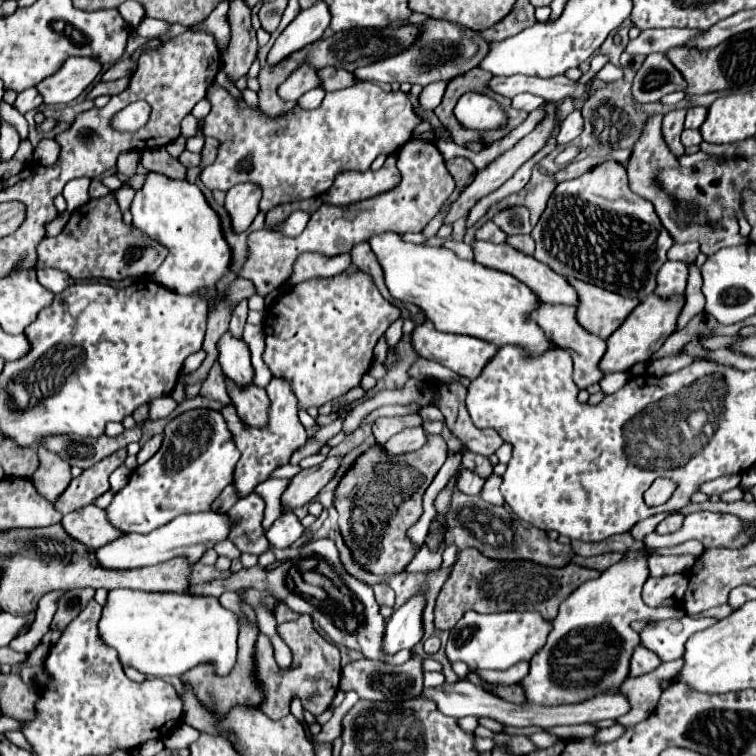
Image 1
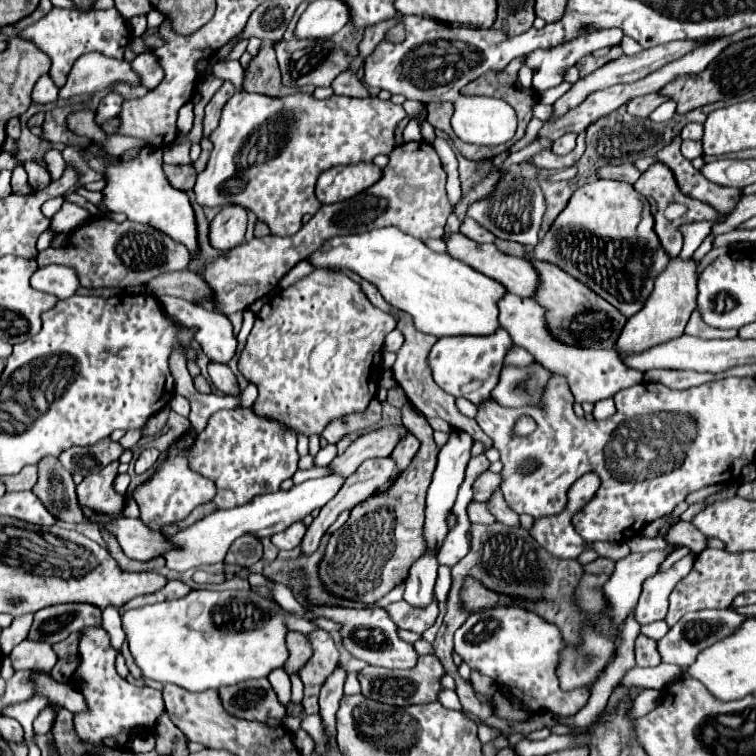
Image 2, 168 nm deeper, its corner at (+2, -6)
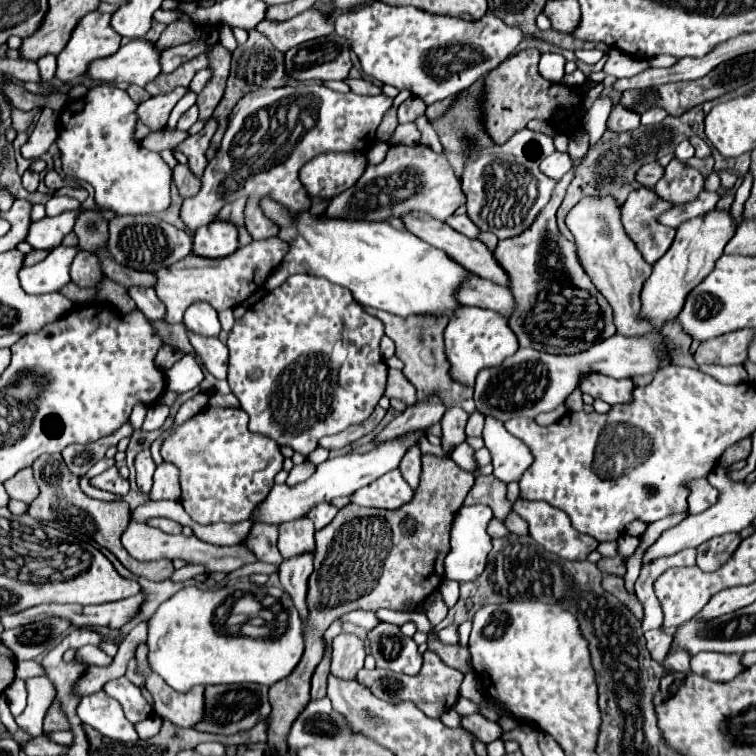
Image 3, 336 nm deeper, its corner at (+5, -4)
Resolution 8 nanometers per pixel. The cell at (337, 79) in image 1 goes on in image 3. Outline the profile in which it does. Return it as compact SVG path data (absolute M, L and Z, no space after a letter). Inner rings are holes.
M348 78L346 82L350 84L352 92L356 92L356 94L380 94L382 92L380 86L376 86L370 80L352 80L352 78Z

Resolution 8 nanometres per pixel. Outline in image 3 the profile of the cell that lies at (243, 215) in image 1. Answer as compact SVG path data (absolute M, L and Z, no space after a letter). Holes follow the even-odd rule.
M216 220L210 228L200 228L194 234L194 248L196 256L206 258L226 258L238 250L238 232L232 222Z

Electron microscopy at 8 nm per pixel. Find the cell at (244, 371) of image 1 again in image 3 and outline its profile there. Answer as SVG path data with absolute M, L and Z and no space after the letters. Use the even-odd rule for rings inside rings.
M194 302L184 312L184 326L192 332L204 336L218 336L220 334L220 320L216 310L206 302Z

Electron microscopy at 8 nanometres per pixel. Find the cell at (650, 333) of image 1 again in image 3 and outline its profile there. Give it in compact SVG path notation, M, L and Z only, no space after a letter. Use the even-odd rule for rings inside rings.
M718 210L708 212L704 216L696 216L688 222L682 222L676 228L676 238L670 246L670 250L654 264L654 270L650 278L644 284L642 290L642 316L650 316L654 320L654 326L660 328L662 322L676 318L682 310L682 304L688 296L688 292L698 286L716 266L716 260L722 256L724 246L732 240L736 232L736 222L732 218L730 210Z

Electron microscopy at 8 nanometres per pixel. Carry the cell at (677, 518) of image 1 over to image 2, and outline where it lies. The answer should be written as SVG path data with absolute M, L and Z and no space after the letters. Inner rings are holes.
M679 520L677 524L673 524L667 530L665 540L667 542L677 542L677 544L681 542L695 554L699 554L705 548L705 542L707 542L707 538L691 522L683 522L683 520Z

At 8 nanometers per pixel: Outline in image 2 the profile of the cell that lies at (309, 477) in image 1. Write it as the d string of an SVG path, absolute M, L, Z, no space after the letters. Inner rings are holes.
M385 426L385 428L373 428L359 436L351 446L339 454L331 464L331 474L337 474L341 478L351 476L365 460L389 456L393 452L393 446L397 444L397 438L405 434L405 426Z

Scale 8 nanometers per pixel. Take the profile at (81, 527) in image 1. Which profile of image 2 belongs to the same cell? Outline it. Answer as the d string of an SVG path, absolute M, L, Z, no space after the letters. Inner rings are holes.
M109 518L103 522L103 528L117 538L123 552L133 560L145 562L169 550L163 534L151 532L137 518Z

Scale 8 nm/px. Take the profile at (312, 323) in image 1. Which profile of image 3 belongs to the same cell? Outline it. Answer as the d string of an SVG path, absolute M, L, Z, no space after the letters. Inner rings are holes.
M294 274L290 276L282 286L274 288L272 292L268 292L260 302L256 302L254 306L250 306L244 316L240 320L234 322L234 328L228 334L228 350L230 350L230 362L228 362L228 384L232 394L240 400L240 408L244 412L248 412L250 416L250 432L254 434L262 434L272 438L278 446L290 446L294 452L300 452L306 460L308 454L318 446L318 440L322 436L328 434L338 434L342 430L346 430L352 424L360 424L364 422L374 408L378 406L380 398L384 396L384 388L386 388L386 372L388 366L384 364L384 358L380 354L380 340L384 336L384 324L370 316L352 296L350 290L330 284L328 280L322 280L318 276L310 276L310 274Z

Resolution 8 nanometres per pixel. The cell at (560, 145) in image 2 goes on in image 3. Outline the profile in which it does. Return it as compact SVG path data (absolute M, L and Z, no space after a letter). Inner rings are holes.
M562 152L550 154L550 156L544 158L542 164L540 164L542 174L546 174L548 178L552 178L552 180L556 180L556 182L558 182L570 168L572 168L572 160L570 160L568 154L562 154Z

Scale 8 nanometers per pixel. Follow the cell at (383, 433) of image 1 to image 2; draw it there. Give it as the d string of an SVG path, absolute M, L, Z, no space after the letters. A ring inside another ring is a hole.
M407 432L407 434L397 442L397 446L395 446L395 450L393 450L393 458L395 458L399 470L405 470L405 468L409 466L409 462L411 462L413 456L415 456L415 452L419 450L419 444L421 444L421 442L419 442L411 432Z

